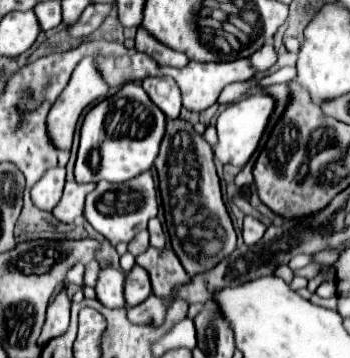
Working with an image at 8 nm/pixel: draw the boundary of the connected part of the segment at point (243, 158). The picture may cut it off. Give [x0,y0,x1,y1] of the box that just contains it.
[213,92,275,168]

